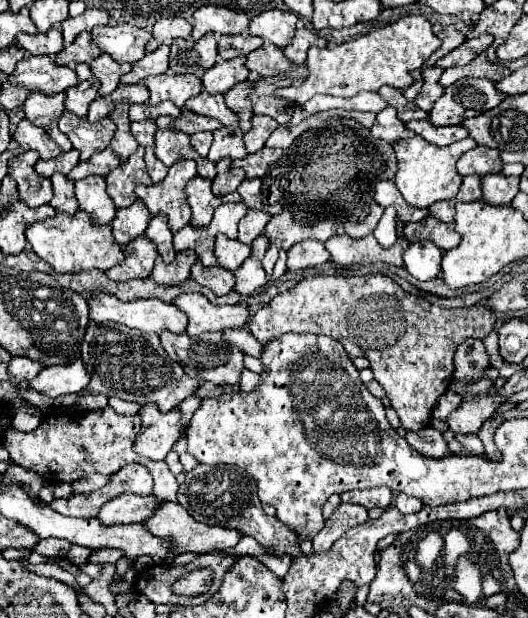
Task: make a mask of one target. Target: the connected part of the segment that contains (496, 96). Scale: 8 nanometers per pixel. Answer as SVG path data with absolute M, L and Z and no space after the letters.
M464 78L444 90L440 100L428 114L430 124L454 126L466 118L474 118L492 110L504 100L504 94L494 88L492 80L486 78Z

